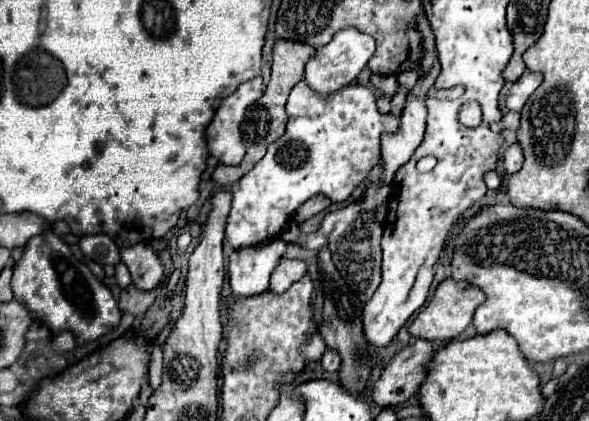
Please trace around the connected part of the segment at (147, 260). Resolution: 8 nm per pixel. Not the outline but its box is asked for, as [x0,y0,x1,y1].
[119,242,163,290]

